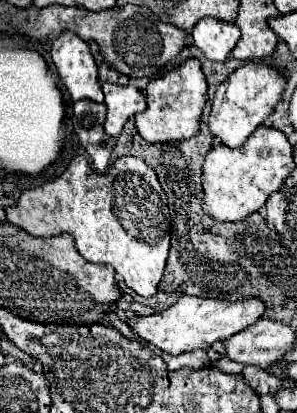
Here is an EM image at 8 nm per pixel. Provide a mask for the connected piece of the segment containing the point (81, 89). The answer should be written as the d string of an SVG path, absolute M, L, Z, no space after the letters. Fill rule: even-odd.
M63 31L51 47L51 59L75 101L91 99L103 103L103 91L97 81L97 65L89 45L71 31Z

